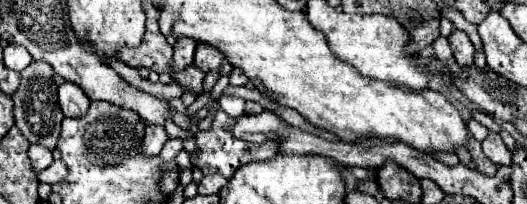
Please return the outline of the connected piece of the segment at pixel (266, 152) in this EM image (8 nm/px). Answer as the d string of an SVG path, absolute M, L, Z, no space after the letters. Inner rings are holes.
M216 110L212 116L212 126L208 130L198 130L194 134L198 150L194 154L190 154L190 162L192 162L192 166L200 168L202 174L216 174L218 172L218 174L230 178L242 164L248 164L254 160L270 160L278 154L280 142L282 142L280 138L268 138L262 144L252 144L246 140L240 140L228 130L234 122L236 122L234 116L226 116L224 110Z

